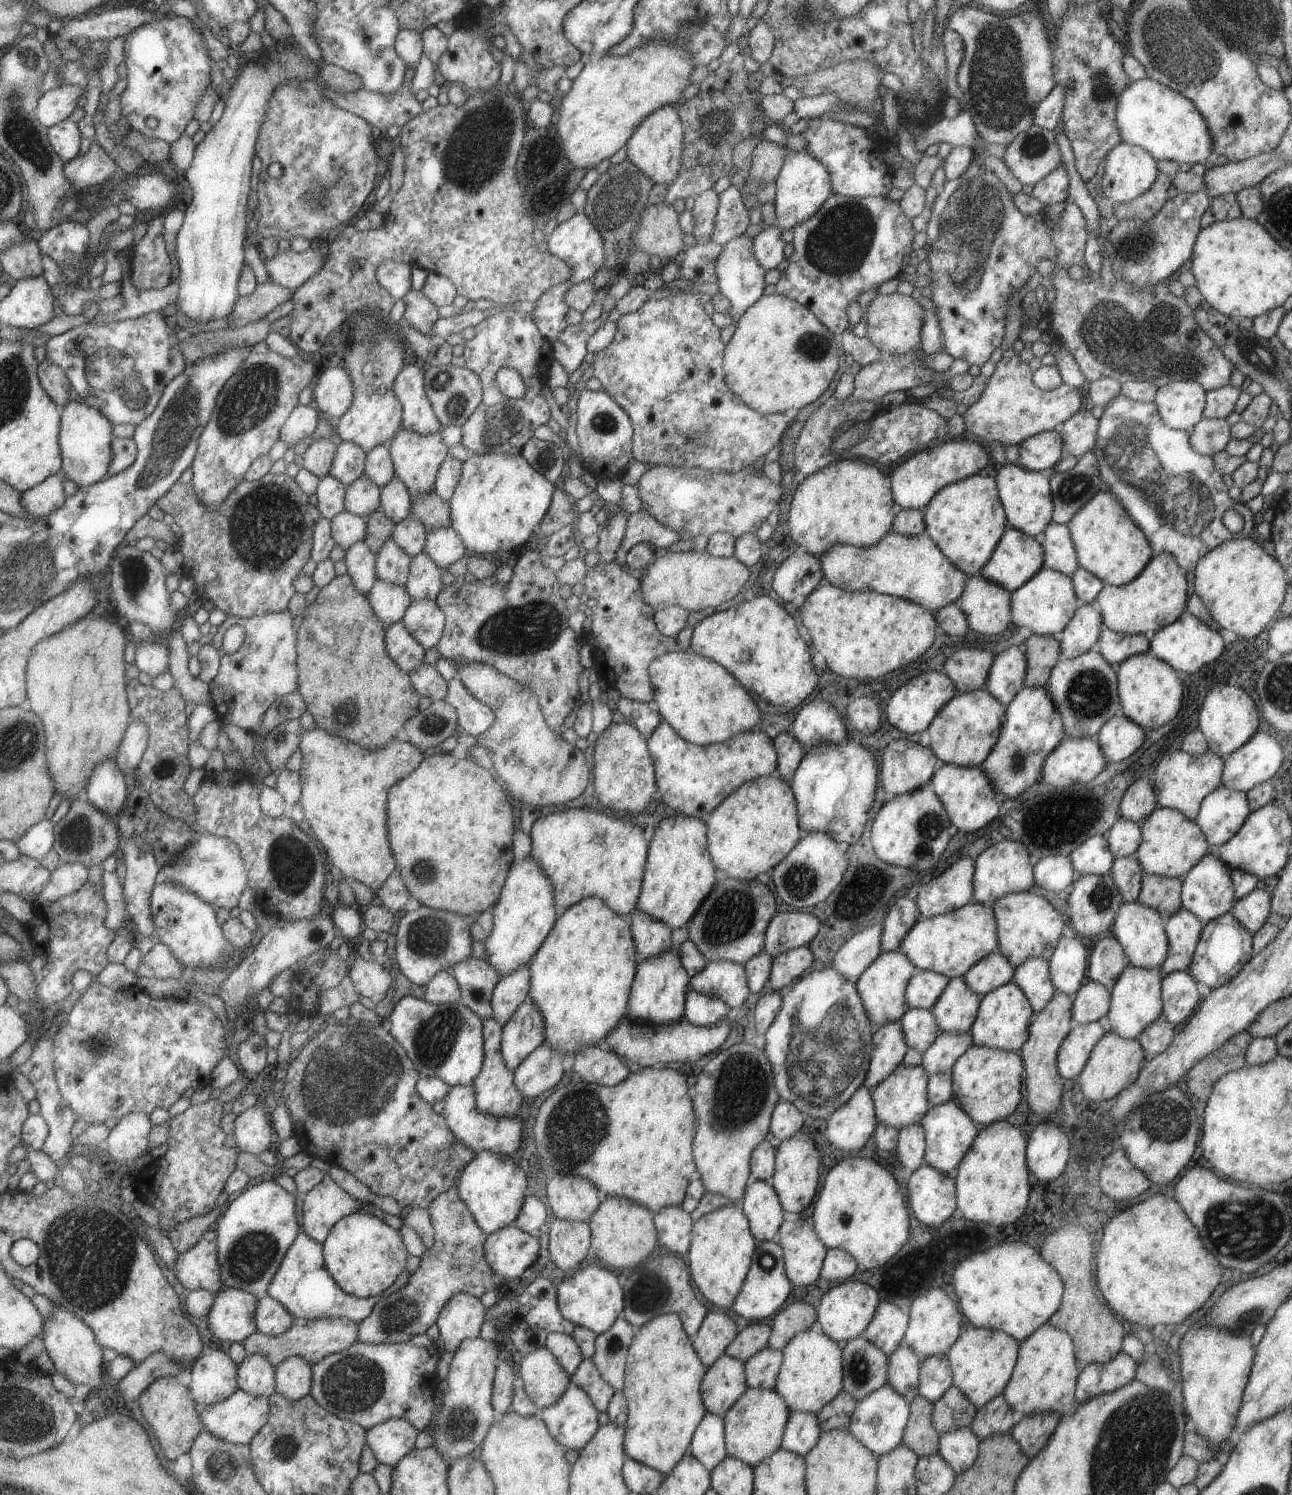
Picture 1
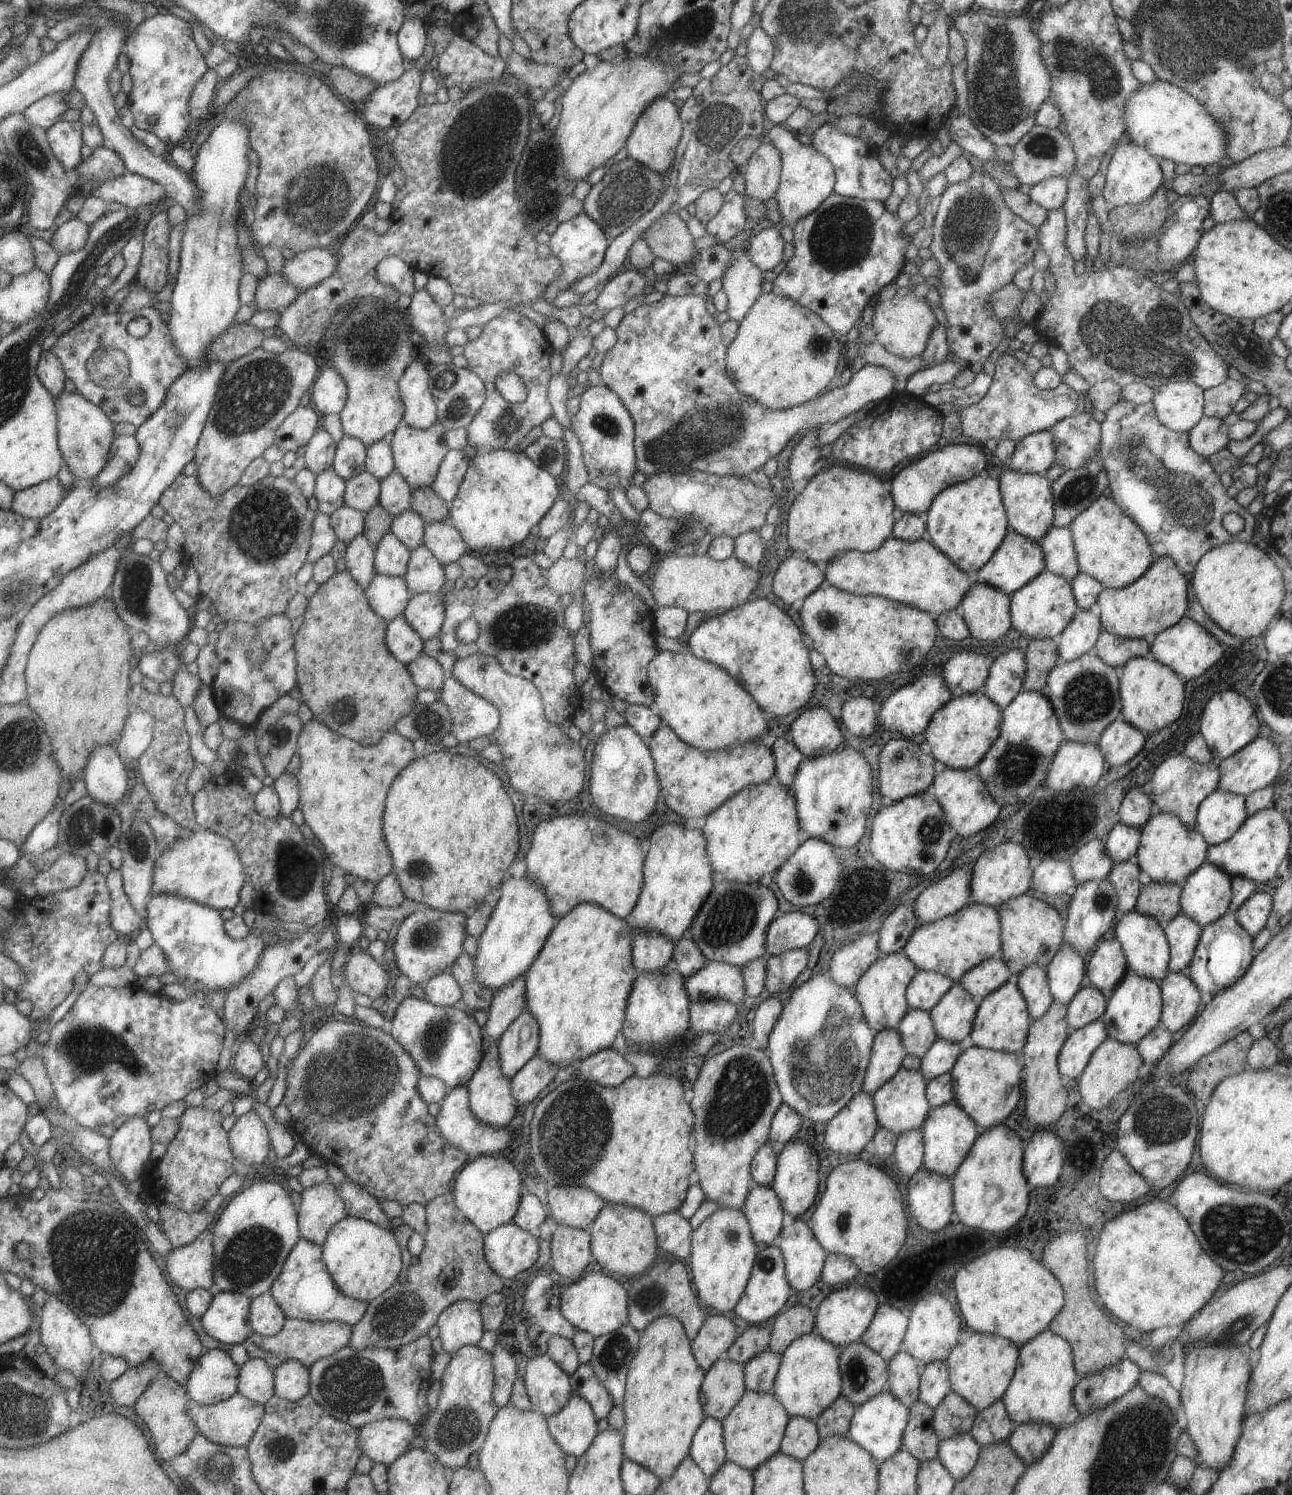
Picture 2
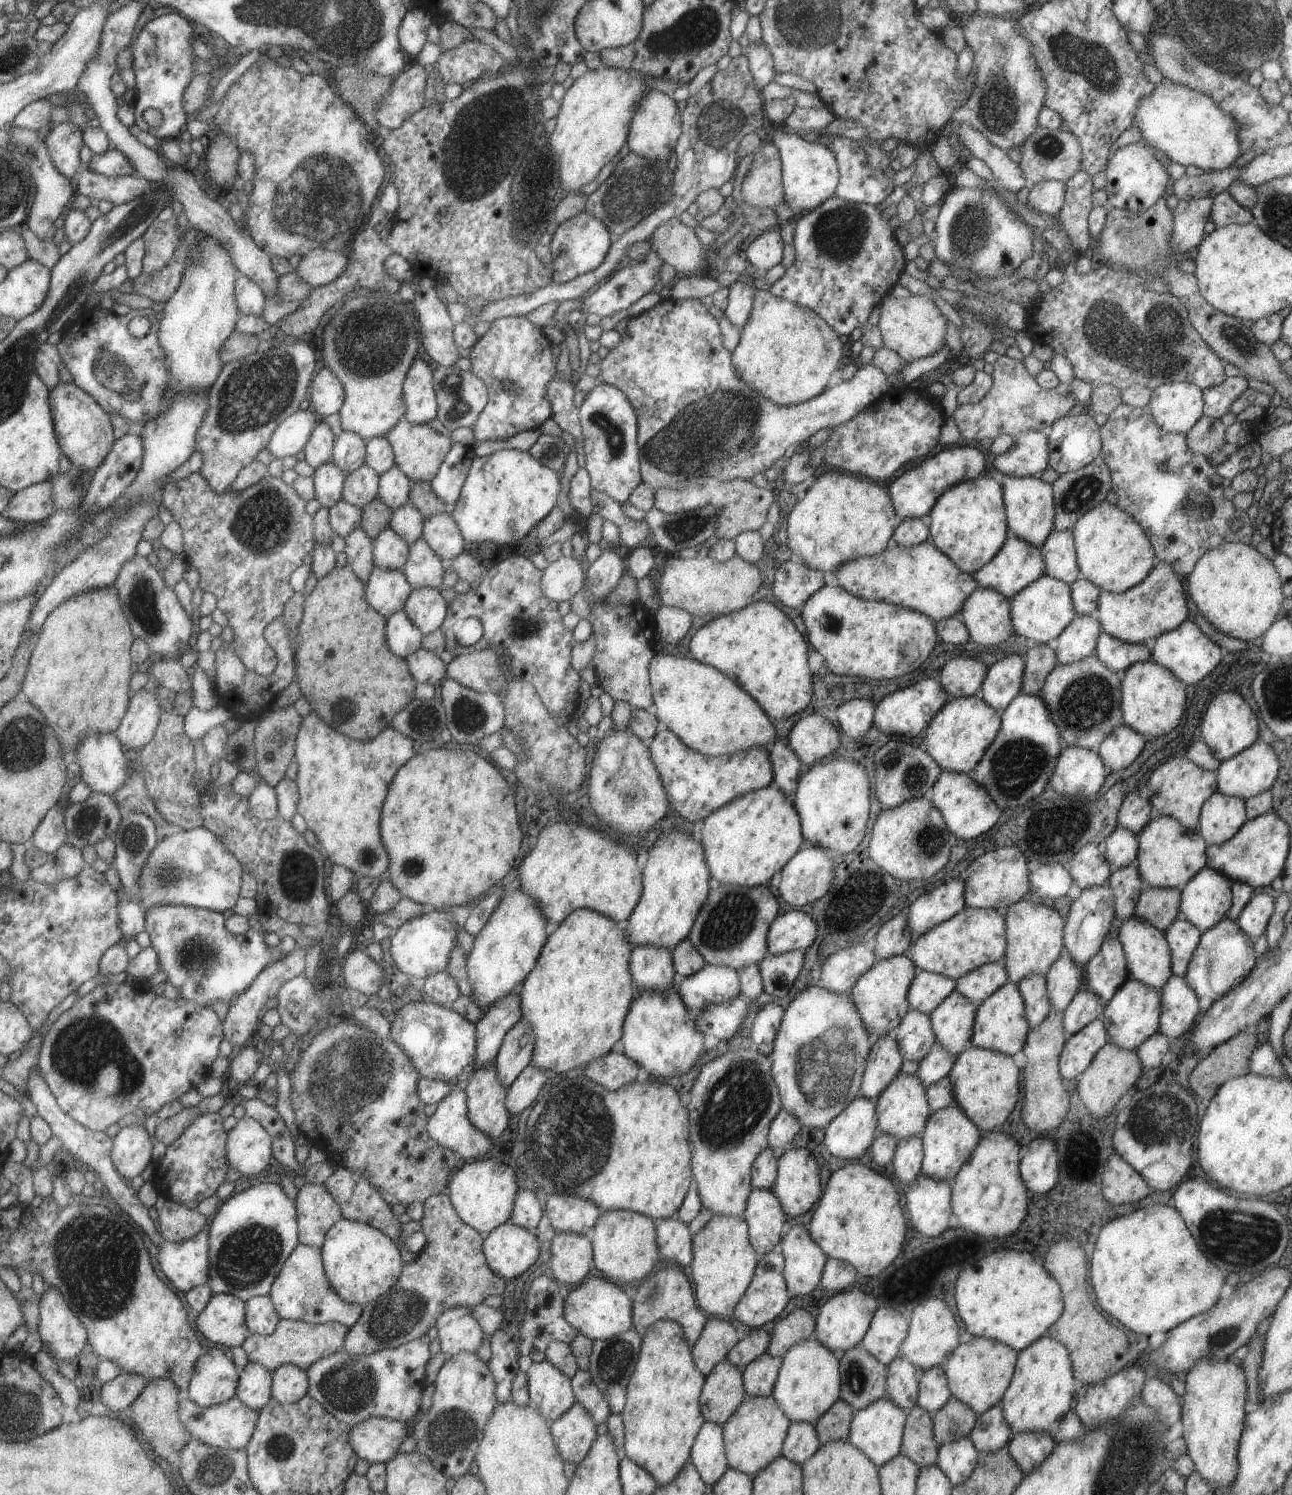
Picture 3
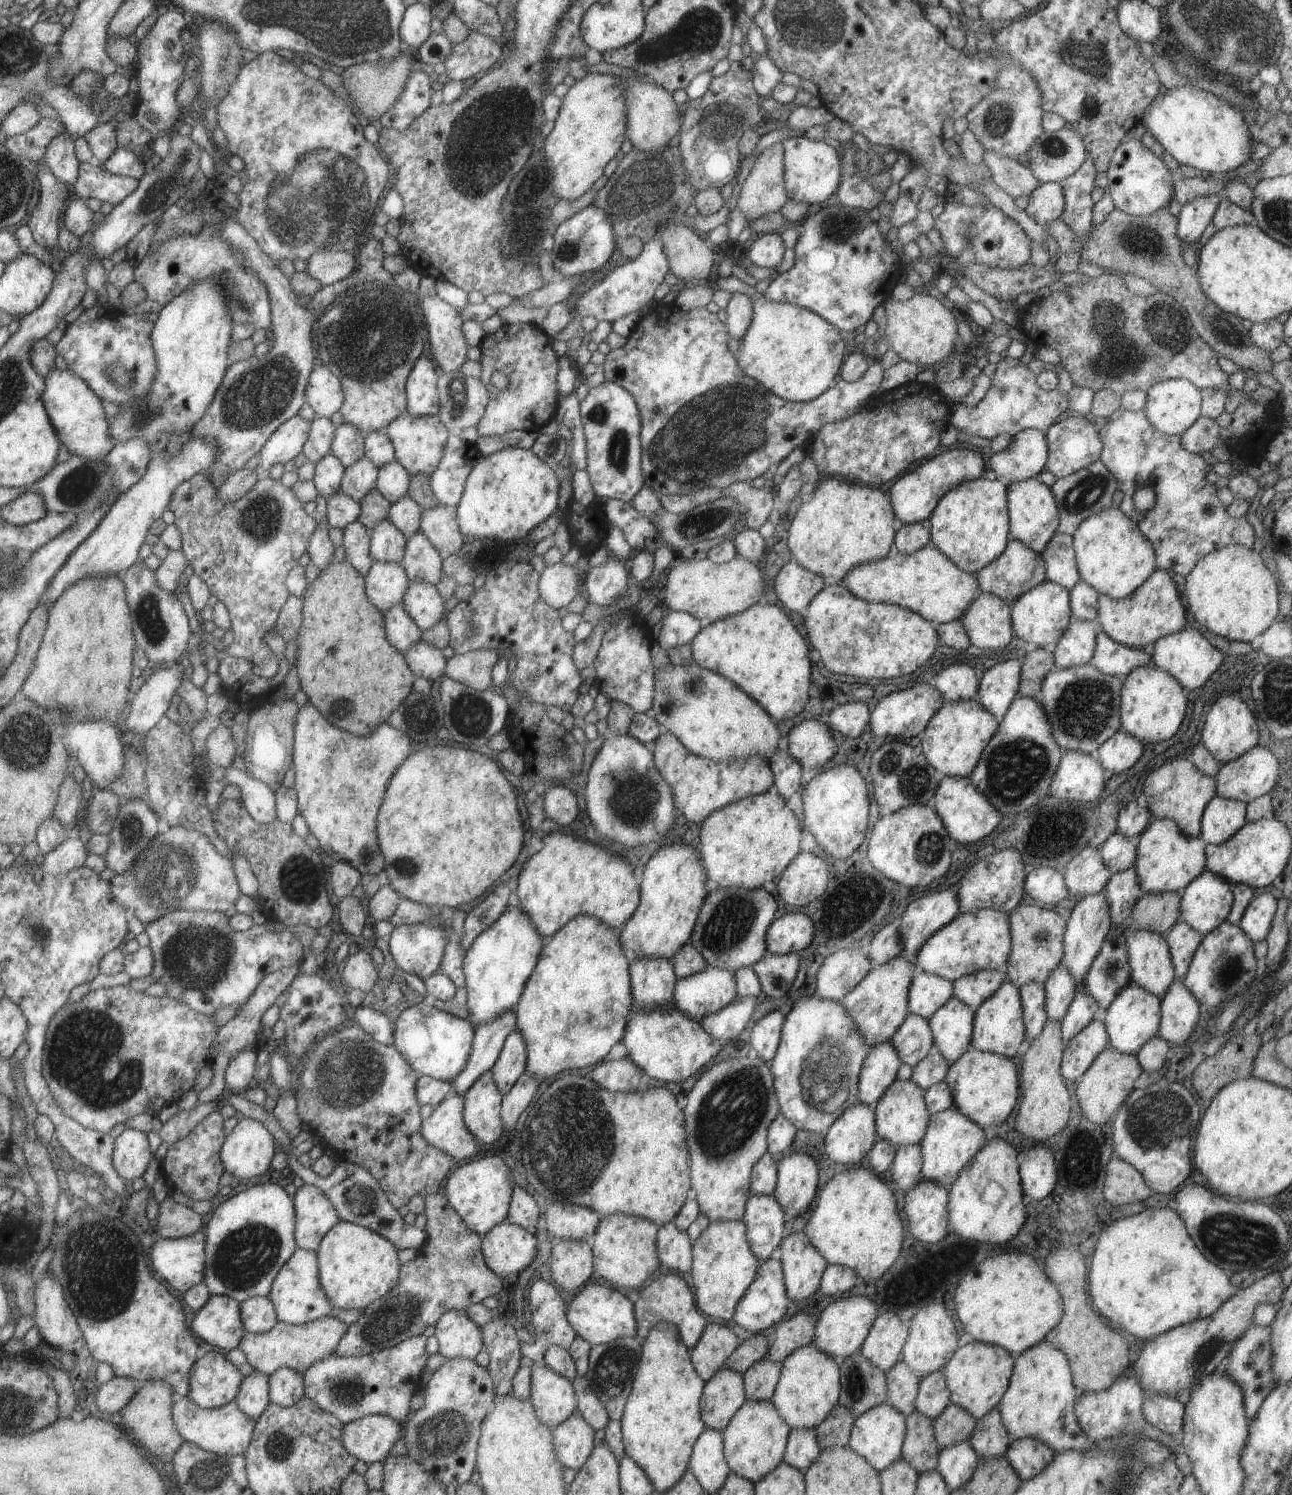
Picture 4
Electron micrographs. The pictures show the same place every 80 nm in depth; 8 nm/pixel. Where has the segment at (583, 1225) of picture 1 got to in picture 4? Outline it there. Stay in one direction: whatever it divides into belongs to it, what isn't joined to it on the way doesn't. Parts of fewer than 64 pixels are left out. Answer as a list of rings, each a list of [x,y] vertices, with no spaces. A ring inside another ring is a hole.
[[[583,1239],[553,1240],[549,1270],[557,1288],[562,1293],[573,1294],[593,1274],[591,1247]]]

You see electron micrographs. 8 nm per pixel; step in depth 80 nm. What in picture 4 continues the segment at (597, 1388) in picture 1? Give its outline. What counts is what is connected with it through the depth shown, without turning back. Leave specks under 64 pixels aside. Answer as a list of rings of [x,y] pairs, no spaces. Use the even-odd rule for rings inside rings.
[[[577,1374],[570,1381],[575,1391],[576,1411],[595,1431],[599,1428],[604,1428],[609,1421],[608,1414],[604,1404],[589,1386],[589,1381],[584,1376]]]

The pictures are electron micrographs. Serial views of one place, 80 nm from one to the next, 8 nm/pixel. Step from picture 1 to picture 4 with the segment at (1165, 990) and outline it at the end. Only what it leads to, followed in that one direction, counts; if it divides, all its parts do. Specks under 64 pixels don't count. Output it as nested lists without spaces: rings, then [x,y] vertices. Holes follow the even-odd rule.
[[[1173,979],[1160,998],[1157,1034],[1174,1044],[1191,1043],[1189,1037],[1192,1037],[1194,1026],[1199,1020],[1200,1007],[1181,979]]]

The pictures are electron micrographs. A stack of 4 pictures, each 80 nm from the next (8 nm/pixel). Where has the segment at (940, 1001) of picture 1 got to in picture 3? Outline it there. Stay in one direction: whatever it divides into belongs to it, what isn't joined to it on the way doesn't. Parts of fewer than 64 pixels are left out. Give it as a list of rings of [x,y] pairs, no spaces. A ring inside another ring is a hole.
[[[953,989],[929,1014],[935,1042],[957,1056],[971,1038],[976,1005]]]

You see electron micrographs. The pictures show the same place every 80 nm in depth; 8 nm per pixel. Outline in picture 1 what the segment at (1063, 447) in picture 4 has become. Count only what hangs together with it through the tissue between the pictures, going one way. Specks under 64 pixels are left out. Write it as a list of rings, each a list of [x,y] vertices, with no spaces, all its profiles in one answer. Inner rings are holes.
[[[1078,410],[1057,428],[1062,438],[1063,455],[1079,458],[1084,452],[1092,450],[1097,440],[1098,422],[1090,410]]]

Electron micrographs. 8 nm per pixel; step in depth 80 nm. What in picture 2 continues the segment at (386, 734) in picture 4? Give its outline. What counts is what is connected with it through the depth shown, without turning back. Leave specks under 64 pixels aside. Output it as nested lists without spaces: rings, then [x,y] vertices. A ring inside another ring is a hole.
[[[313,718],[302,724],[296,740],[300,758],[298,809],[334,869],[374,885],[392,872],[392,858],[382,833],[384,800],[393,779],[418,757],[411,744],[390,731],[376,745],[366,747],[337,736]]]

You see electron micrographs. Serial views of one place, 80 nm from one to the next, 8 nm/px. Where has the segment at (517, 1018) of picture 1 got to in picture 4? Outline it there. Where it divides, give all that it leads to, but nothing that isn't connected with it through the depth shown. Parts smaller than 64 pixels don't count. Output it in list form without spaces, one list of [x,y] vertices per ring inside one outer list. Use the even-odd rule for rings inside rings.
[[[513,1029],[505,1037],[499,1056],[490,1068],[494,1083],[502,1096],[526,1070],[527,1055],[526,1042],[522,1034],[517,1029]]]

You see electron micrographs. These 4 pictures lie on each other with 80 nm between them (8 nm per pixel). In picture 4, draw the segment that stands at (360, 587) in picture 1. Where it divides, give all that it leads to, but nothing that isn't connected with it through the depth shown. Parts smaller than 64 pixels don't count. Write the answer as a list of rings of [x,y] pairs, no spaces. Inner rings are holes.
[[[359,521],[344,526],[342,530],[342,548],[346,561],[364,577],[372,563],[369,554],[369,531]]]

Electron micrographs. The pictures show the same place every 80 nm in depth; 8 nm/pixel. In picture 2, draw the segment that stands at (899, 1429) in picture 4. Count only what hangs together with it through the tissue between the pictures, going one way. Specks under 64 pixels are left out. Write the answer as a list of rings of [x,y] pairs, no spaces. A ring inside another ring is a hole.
[[[888,1390],[873,1395],[855,1407],[847,1436],[866,1450],[879,1465],[896,1450],[902,1448],[902,1434],[908,1421],[908,1408]]]

